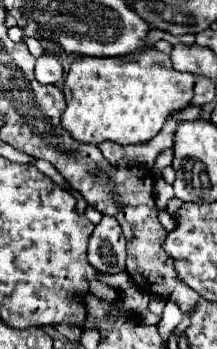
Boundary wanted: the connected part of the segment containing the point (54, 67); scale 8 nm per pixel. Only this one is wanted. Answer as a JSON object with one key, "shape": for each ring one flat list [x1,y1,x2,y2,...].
{"shape":[[44,52,36,60,36,78,42,84,56,84,56,82,62,80,62,76,64,76,64,70,62,70,60,62,54,56,50,56,48,52]]}

